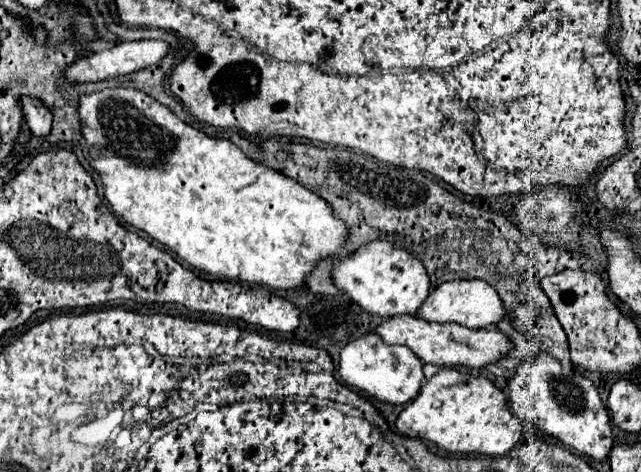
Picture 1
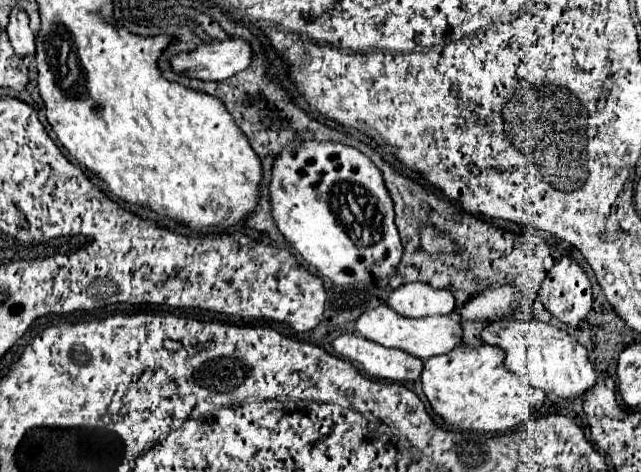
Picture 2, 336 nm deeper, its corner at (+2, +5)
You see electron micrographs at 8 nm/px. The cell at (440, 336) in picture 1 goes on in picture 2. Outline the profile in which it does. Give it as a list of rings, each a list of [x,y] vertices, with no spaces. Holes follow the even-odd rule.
[[[382,304],[374,310],[362,312],[360,318],[356,320],[356,334],[366,340],[372,340],[376,344],[382,344],[382,346],[390,346],[390,348],[398,346],[404,352],[408,352],[420,360],[428,360],[432,356],[446,354],[462,342],[462,326],[460,326],[460,322],[452,320],[450,316],[426,316],[426,318],[414,320],[414,318],[404,318],[404,316],[396,314],[386,304]]]

